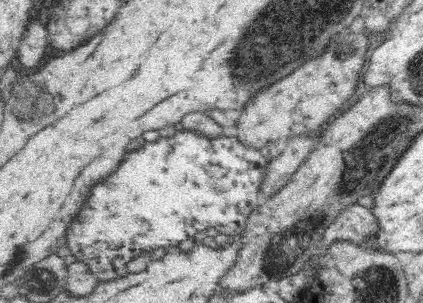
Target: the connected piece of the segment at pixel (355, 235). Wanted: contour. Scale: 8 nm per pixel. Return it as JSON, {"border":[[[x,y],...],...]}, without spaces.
{"border":[[[353,204],[341,216],[335,218],[335,222],[327,227],[323,233],[323,247],[320,254],[325,255],[327,248],[333,241],[348,240],[354,243],[364,243],[377,234],[379,223],[372,210]]]}

